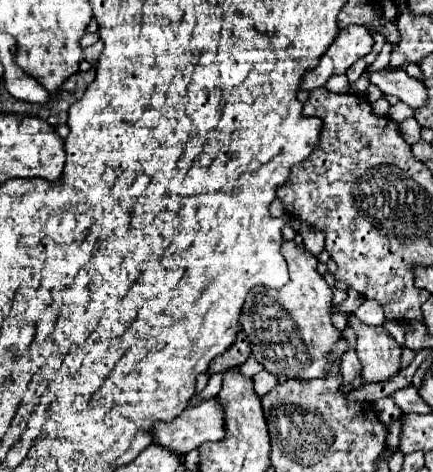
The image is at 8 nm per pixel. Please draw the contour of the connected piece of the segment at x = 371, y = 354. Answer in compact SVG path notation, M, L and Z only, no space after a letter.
M350 317L348 323L356 331L356 351L362 361L362 377L366 383L380 383L392 379L400 371L402 347L386 333L386 329L370 327Z

